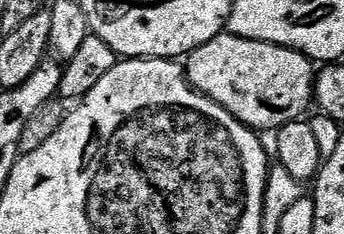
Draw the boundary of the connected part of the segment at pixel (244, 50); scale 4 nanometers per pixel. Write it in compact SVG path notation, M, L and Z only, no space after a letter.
M225 31L214 39L210 39L210 43L188 54L186 76L193 89L214 99L214 103L230 111L230 115L238 118L243 125L257 131L265 131L264 129L275 131L281 129L286 123L301 120L305 116L304 112L307 111L308 104L311 106L314 101L318 73L313 62L309 61L304 53L281 45L271 45L254 39L242 39Z

